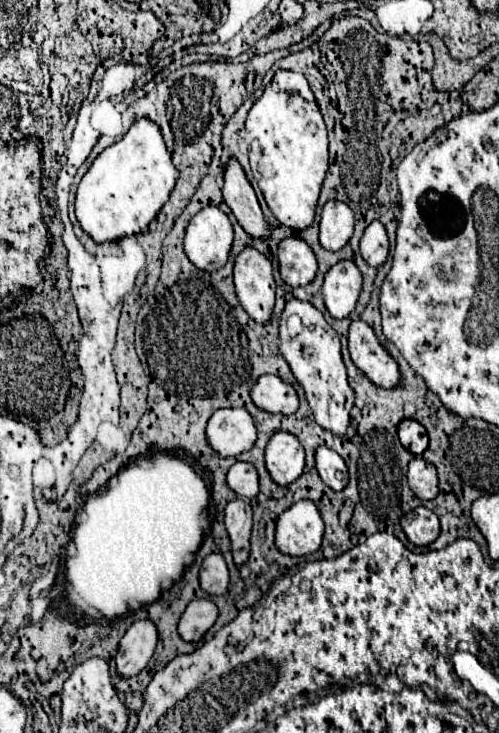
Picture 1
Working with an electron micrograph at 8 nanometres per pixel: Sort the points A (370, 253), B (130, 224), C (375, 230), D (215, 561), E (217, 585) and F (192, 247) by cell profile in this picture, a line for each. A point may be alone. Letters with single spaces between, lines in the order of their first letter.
A C
B
D E
F

